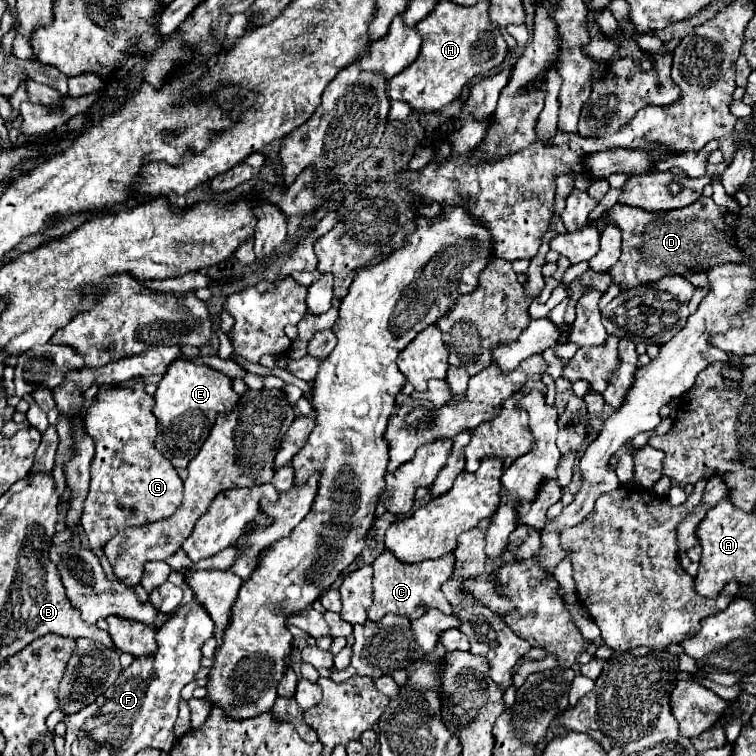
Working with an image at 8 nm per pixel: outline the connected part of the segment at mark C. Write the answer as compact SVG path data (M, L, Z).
M384 551L374 561L374 583L372 583L374 601L368 609L368 619L380 621L386 613L396 613L404 617L422 617L426 609L432 609L432 607L440 609L444 615L452 615L452 607L440 591L440 587L444 585L444 581L452 577L452 573L454 573L454 563L450 553L438 559L408 565L408 563L396 561L396 557Z

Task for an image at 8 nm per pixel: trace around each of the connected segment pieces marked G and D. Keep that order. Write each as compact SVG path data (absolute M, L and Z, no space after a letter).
M136 383L134 387L112 387L108 391L98 393L98 401L90 405L84 415L88 435L96 443L96 453L90 467L90 473L92 473L90 493L84 503L80 525L86 531L90 549L94 553L102 551L102 547L126 527L166 519L172 513L176 513L176 509L180 507L180 501L184 495L184 483L178 477L176 467L154 445L154 439L158 435L158 427L156 427L158 423L152 413L152 407L154 407L154 397L146 393L144 383Z
M700 197L700 201L672 211L646 211L618 203L608 211L608 221L622 229L622 259L608 271L620 289L634 289L666 275L708 273L716 265L746 259L744 249L736 245L736 227L726 223L726 213L712 197Z

